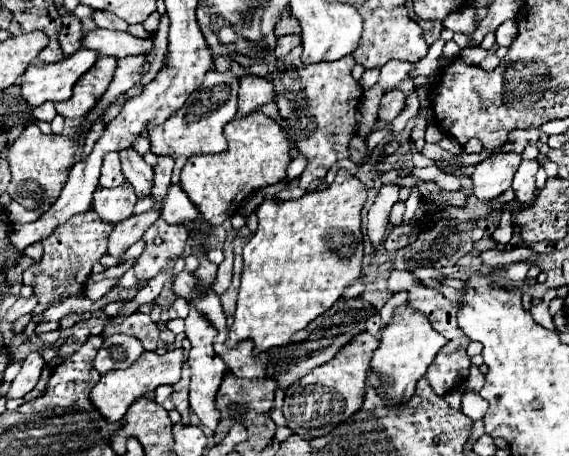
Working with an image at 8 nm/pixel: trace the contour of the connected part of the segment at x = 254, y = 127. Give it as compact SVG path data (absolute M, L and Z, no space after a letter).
M261 111L229 121L225 125L225 137L229 141L225 153L193 155L181 171L181 187L203 213L203 219L211 225L221 225L225 219L235 215L243 201L259 187L279 183L287 175L287 165L291 161L291 147L283 127Z

